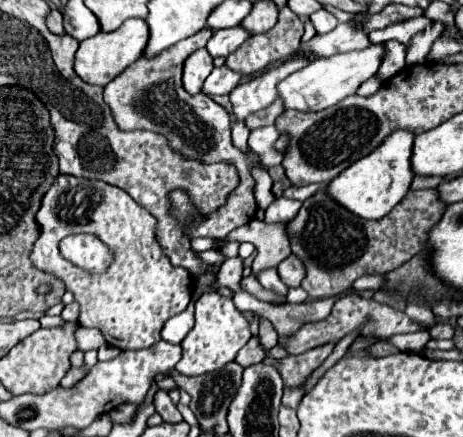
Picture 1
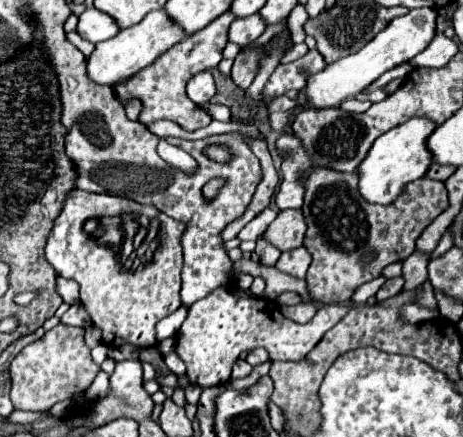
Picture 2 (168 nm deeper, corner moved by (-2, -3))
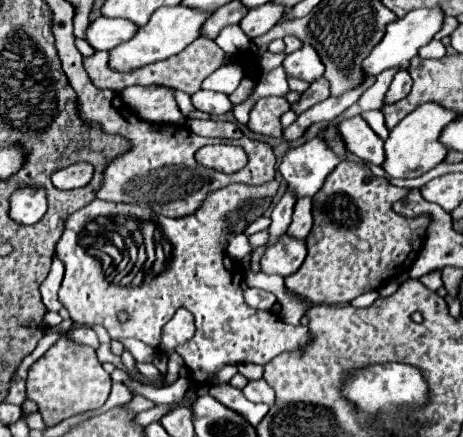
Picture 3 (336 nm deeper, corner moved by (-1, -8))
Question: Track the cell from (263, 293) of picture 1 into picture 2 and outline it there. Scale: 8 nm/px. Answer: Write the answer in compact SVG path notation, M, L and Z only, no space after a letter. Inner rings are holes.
M301 303L294 306L280 306L280 311L288 319L304 324L314 317L317 308L314 303Z

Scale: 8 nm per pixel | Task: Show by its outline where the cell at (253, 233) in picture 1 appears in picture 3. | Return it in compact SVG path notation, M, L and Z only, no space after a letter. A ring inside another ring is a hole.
M311 198L305 200L297 200L295 208L293 208L293 222L289 226L289 236L295 240L305 240L309 230L311 230L313 218L311 218Z

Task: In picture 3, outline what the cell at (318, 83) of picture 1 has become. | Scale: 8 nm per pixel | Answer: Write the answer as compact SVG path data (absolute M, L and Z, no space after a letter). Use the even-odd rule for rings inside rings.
M419 8L419 10L409 12L405 18L399 18L395 22L387 24L387 30L385 30L383 40L371 50L371 54L361 64L363 74L365 76L377 76L377 74L381 74L383 70L389 70L389 68L407 70L411 58L415 58L419 54L419 48L427 46L433 40L433 36L441 28L441 24L443 24L443 12L437 10L437 8L435 10Z

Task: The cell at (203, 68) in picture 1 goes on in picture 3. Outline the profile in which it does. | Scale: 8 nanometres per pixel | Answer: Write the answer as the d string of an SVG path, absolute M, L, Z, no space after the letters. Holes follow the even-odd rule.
M197 90L191 96L191 102L197 110L207 112L207 114L225 114L227 110L233 108L231 100L227 94L221 92L211 92L211 90Z

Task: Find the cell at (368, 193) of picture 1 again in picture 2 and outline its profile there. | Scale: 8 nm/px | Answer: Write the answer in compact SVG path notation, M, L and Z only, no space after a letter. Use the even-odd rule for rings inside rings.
M410 117L406 123L386 131L372 145L370 153L358 167L358 173L360 173L358 187L360 187L362 197L368 199L370 203L386 205L386 203L392 203L402 193L406 183L424 177L432 163L432 153L428 151L426 141L434 129L436 129L434 121L430 121L426 117Z

